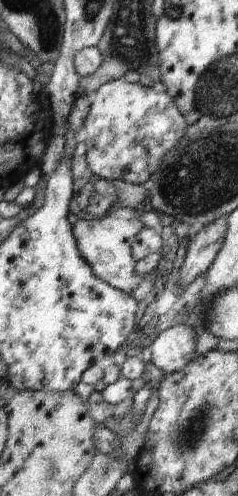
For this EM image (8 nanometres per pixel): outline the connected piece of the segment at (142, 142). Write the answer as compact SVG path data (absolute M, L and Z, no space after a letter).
M119 78L100 85L90 98L81 139L87 144L88 168L104 180L145 183L163 156L184 136L185 118L171 96L157 86L148 88Z

